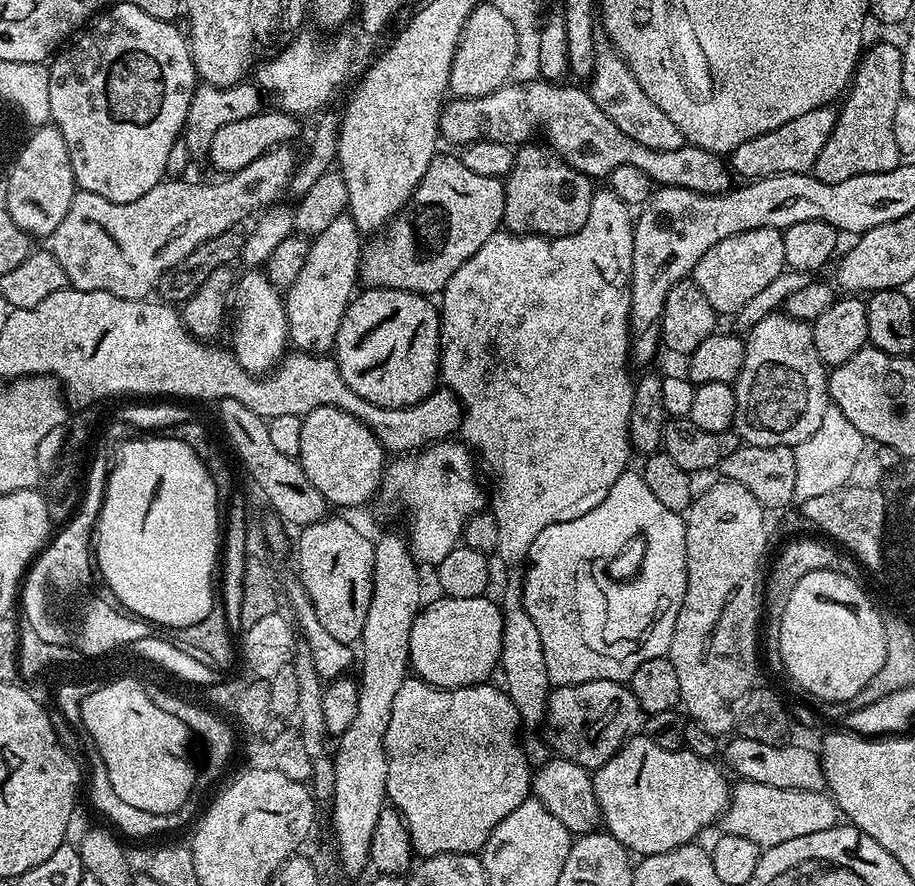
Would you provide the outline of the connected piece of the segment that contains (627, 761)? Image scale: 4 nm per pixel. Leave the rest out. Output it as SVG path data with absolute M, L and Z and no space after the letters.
M636 735L625 740L624 745L603 766L595 769L592 782L603 827L611 836L618 838L629 853L643 858L693 843L703 828L715 825L728 811L730 783L720 773L719 763L712 764L716 762L687 750L662 750L662 746L658 746L658 742L650 742L648 736Z

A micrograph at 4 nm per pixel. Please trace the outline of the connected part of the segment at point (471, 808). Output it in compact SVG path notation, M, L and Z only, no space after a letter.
M409 678L402 682L398 695L394 698L394 706L390 710L390 726L386 726L386 738L384 739L386 758L388 759L386 786L391 807L395 808L406 822L408 833L412 839L412 847L417 857L437 856L447 852L479 853L490 838L494 826L498 826L498 822L502 822L502 818L506 818L506 814L510 814L510 810L522 806L522 802L529 799L534 772L528 763L528 756L524 752L520 728L522 729L522 721L514 702L503 687L496 685L495 688L492 682L471 684L465 688L436 688L433 684L427 684L426 681L419 678Z

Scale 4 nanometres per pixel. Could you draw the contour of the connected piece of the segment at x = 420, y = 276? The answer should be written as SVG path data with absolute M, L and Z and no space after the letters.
M437 155L430 162L422 182L414 190L407 208L375 233L369 239L372 240L369 244L367 241L363 245L359 279L369 288L393 288L421 294L443 293L450 278L454 278L454 270L458 270L462 262L474 258L474 254L482 250L482 242L501 231L503 223L504 180L486 178L474 174L474 170L466 170L463 159Z

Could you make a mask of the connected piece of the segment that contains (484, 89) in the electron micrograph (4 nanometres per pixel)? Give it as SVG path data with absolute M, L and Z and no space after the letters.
M489 2L480 3L470 14L460 35L450 70L448 87L453 97L485 96L509 83L516 64L518 39L510 20Z

